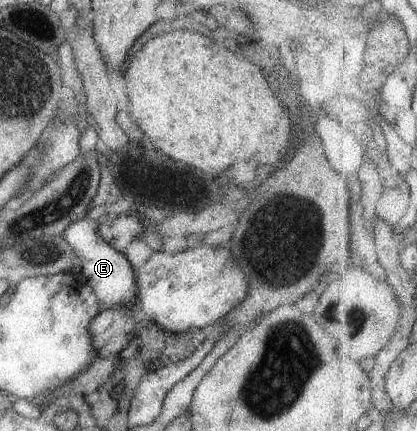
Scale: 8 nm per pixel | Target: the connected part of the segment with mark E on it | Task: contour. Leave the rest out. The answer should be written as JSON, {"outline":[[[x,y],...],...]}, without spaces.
{"outline":[[[86,216],[69,223],[62,232],[62,237],[74,250],[78,265],[81,267],[80,278],[88,284],[97,297],[101,309],[117,308],[122,304],[134,303],[137,296],[134,294],[135,273],[126,260],[124,254],[118,253],[98,233],[99,224],[96,220]]]}

